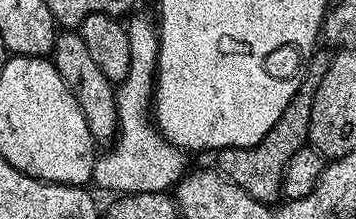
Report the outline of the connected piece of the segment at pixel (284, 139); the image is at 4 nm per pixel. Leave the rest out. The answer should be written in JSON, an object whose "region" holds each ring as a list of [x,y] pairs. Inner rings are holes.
{"region":[[[313,53],[307,67],[306,73],[301,77],[300,87],[294,92],[290,104],[286,104],[286,112],[278,116],[278,124],[258,140],[258,144],[246,148],[226,148],[215,155],[215,169],[224,177],[229,178],[242,192],[254,196],[254,200],[275,203],[281,197],[284,189],[284,169],[290,164],[290,156],[298,152],[308,142],[310,132],[310,112],[314,104],[314,92],[318,92],[318,84],[322,84],[322,76],[326,76],[329,55]]]}

